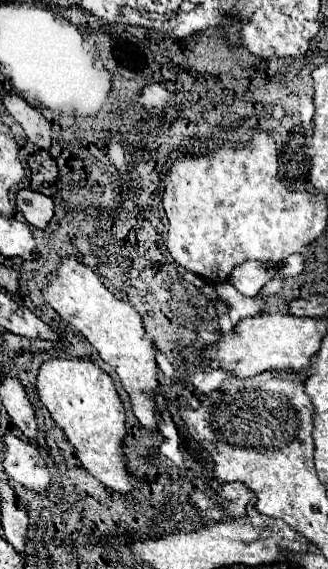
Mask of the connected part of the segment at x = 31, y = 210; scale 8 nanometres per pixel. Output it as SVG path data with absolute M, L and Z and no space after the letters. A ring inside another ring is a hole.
M22 189L16 197L16 205L24 213L26 221L38 229L46 229L54 219L54 201L30 189Z

